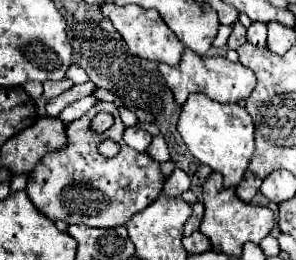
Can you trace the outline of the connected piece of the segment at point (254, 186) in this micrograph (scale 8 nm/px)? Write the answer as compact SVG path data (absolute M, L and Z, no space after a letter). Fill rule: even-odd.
M246 171L246 173L244 173L244 179L242 179L242 183L236 187L236 195L238 195L242 201L250 203L250 201L252 201L252 197L258 193L258 187L260 187L260 183L262 183L262 179L260 179L260 177L256 177L254 173Z

